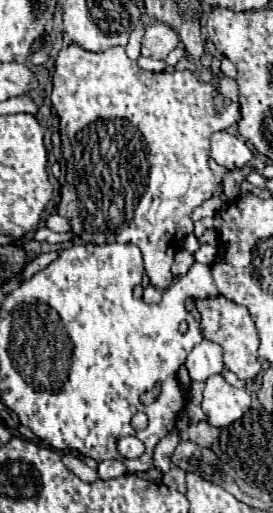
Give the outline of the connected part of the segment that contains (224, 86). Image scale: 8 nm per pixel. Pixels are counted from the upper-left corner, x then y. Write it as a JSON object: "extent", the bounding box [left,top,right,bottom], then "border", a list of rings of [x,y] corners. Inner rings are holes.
{"extent":[219,77,239,101],"border":[[[223,77],[223,79],[219,81],[219,93],[221,93],[223,97],[231,99],[231,101],[237,101],[237,99],[239,99],[237,83],[235,83],[233,79],[229,79],[229,77]]]}

